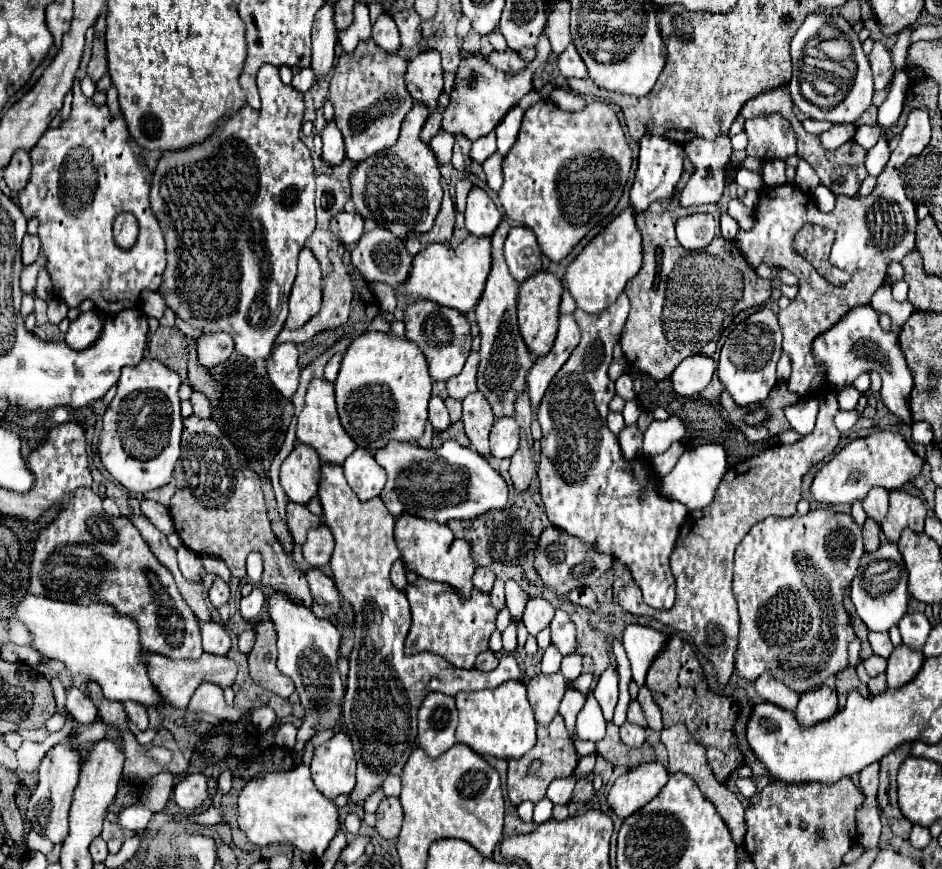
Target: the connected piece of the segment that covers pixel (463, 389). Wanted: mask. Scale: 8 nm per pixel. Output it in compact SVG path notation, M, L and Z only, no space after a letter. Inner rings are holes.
M471 352L467 362L465 362L465 368L461 374L449 378L447 382L447 390L449 390L449 396L455 398L455 400L463 400L467 394L475 392L477 386L475 386L475 374L477 374L477 364L479 364L479 352Z

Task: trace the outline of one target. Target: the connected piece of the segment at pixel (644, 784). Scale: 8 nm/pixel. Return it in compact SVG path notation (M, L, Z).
M645 762L619 776L609 790L607 802L615 816L625 820L651 802L667 784L669 772L659 762Z

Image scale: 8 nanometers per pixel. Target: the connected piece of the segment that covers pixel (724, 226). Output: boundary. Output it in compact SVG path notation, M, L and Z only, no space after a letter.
M721 214L721 236L725 240L735 240L737 232L739 232L737 222L729 214Z

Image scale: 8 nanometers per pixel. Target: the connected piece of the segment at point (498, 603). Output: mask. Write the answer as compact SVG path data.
M497 580L495 586L493 586L493 590L491 590L491 604L497 610L501 610L505 606L505 592L503 592L503 582L501 580Z

